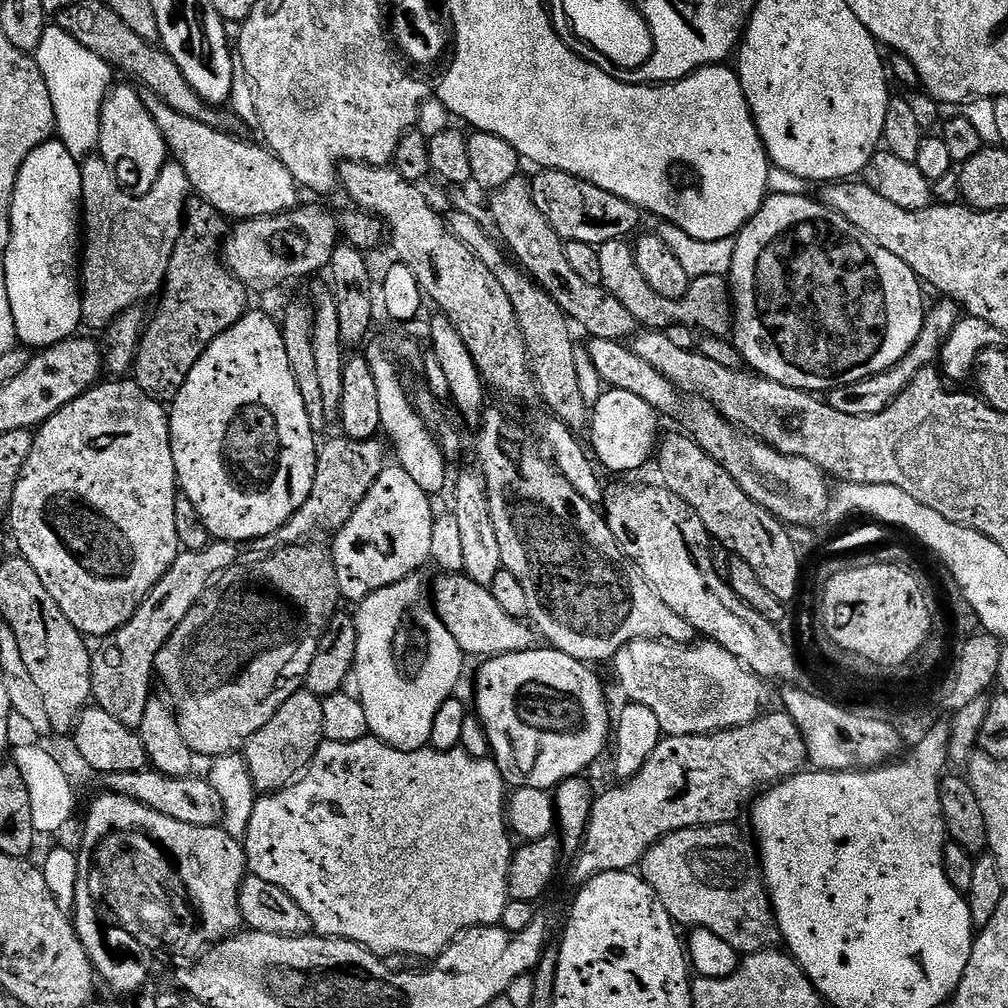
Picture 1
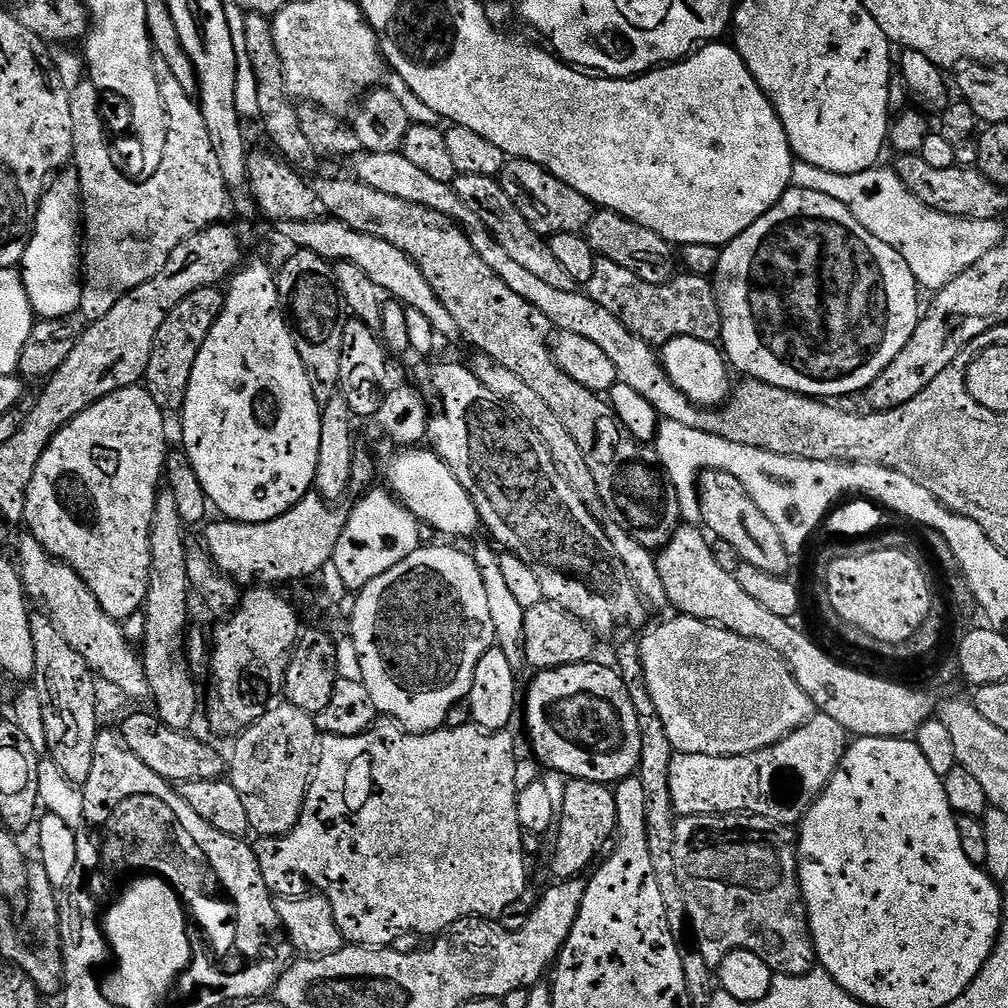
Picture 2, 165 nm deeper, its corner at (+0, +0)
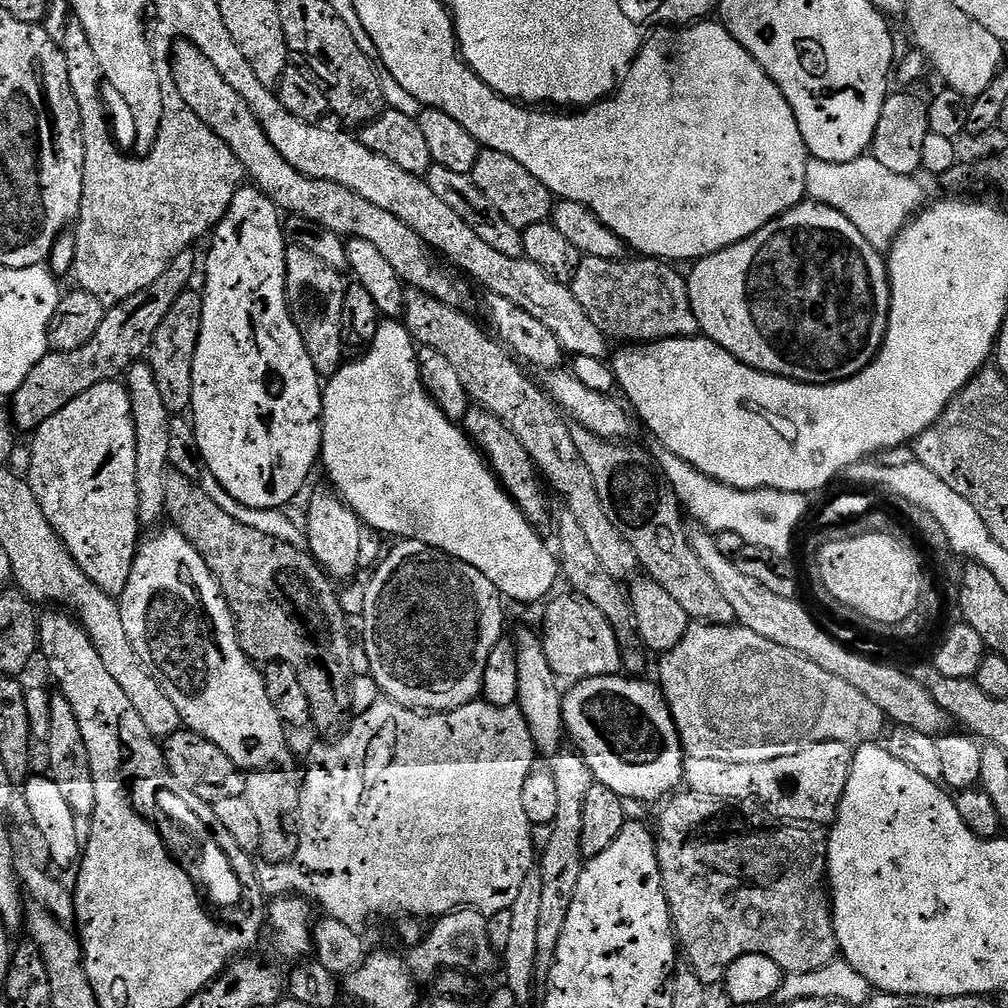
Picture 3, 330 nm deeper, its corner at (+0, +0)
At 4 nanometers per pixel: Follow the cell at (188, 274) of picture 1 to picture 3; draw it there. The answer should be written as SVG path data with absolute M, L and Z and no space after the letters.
M199 291L183 292L178 302L174 302L170 314L166 314L162 326L154 330L154 338L148 348L146 362L154 370L154 379L158 381L158 390L162 394L162 402L166 402L166 410L173 414L187 413L192 406L192 367L202 330L203 309L204 297Z

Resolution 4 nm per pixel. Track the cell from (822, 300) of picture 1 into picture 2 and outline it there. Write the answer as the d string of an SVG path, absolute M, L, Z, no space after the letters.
M792 186L784 193L784 197L777 202L762 218L758 218L746 231L738 234L731 242L723 245L720 261L714 273L714 287L716 289L716 301L722 314L722 330L719 343L726 357L727 363L733 369L741 373L741 377L749 380L760 380L763 384L769 384L775 388L781 388L787 392L797 392L800 396L813 398L836 398L832 396L852 396L855 392L863 393L898 358L902 346L910 342L914 330L918 326L922 315L922 300L920 304L921 289L916 283L914 274L910 274L910 266L894 250L894 246L886 246L881 242L842 206L834 198L826 198L826 194L818 194L818 190L802 190Z

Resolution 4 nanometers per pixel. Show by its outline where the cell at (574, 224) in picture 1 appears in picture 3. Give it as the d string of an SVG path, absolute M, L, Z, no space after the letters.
M484 148L478 154L478 162L474 162L470 175L474 186L482 190L484 199L494 206L494 210L498 210L498 214L502 214L502 218L506 218L506 222L510 222L510 226L523 230L545 223L551 217L554 203L552 193L542 186L542 182L538 182L538 178L534 178L534 174L530 174L530 170L526 170L526 166L522 166L522 162L514 162L514 158L498 150Z

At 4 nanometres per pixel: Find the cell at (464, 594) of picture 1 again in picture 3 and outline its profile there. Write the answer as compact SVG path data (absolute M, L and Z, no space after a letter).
M568 590L565 593L565 596L553 595L544 612L542 639L550 670L554 670L554 674L564 682L617 675L622 668L622 645L606 614L602 614L598 606L586 602L586 598L577 592Z

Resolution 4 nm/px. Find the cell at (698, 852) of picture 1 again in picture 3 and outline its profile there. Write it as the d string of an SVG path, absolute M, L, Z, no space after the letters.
M684 790L673 795L664 806L665 808L660 812L660 821L654 824L656 857L660 863L664 893L668 899L668 908L672 912L672 927L676 933L679 947L682 949L683 955L684 952L688 955L686 957L688 967L694 970L694 974L698 974L698 978L704 985L723 985L724 975L728 972L730 965L738 962L738 958L742 958L746 954L762 954L766 958L770 958L770 962L778 962L778 966L785 974L794 972L810 974L814 970L822 970L822 966L837 959L840 947L838 938L834 934L830 889L826 883L828 879L828 838L823 827L777 822L764 814L748 816L747 810L744 809L747 807L737 806L732 802L714 800L710 796L697 796L691 790Z

